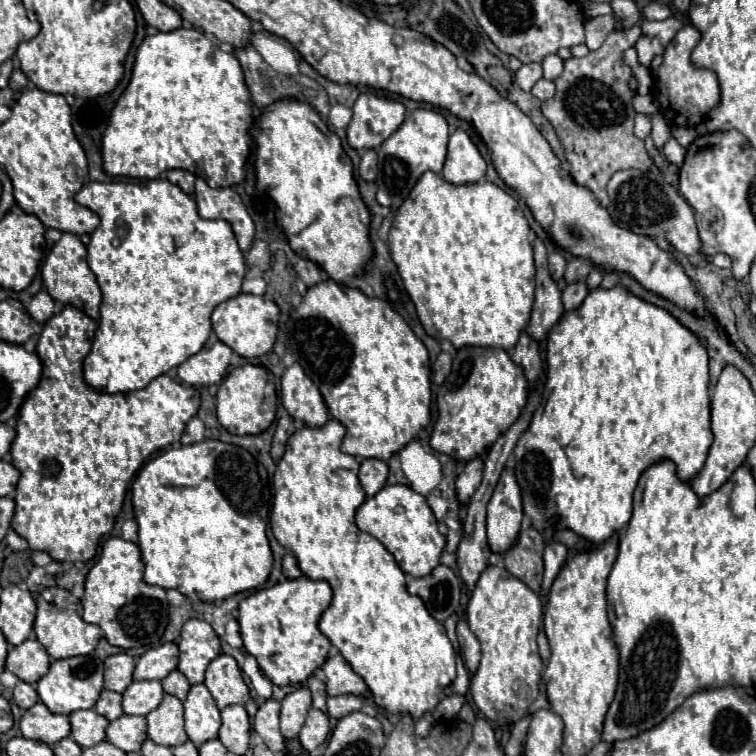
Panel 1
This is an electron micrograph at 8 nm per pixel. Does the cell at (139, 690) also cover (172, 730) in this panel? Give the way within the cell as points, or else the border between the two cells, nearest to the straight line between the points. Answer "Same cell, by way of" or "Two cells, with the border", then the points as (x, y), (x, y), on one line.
Two cells, with the border (146, 716), (151, 711), (153, 711), (153, 709), (159, 707), (161, 701), (163, 700), (164, 694)

